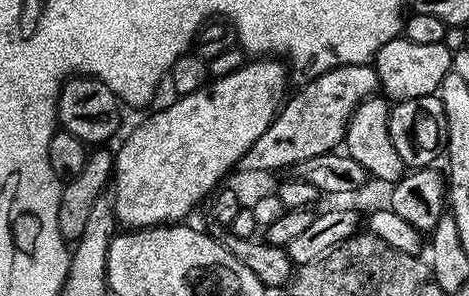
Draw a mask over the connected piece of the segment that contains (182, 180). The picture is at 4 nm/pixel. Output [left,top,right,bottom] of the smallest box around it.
[113,59,289,230]

